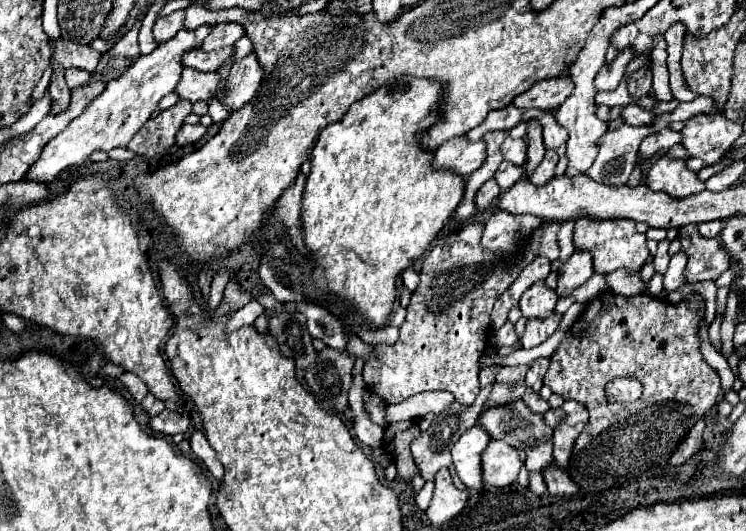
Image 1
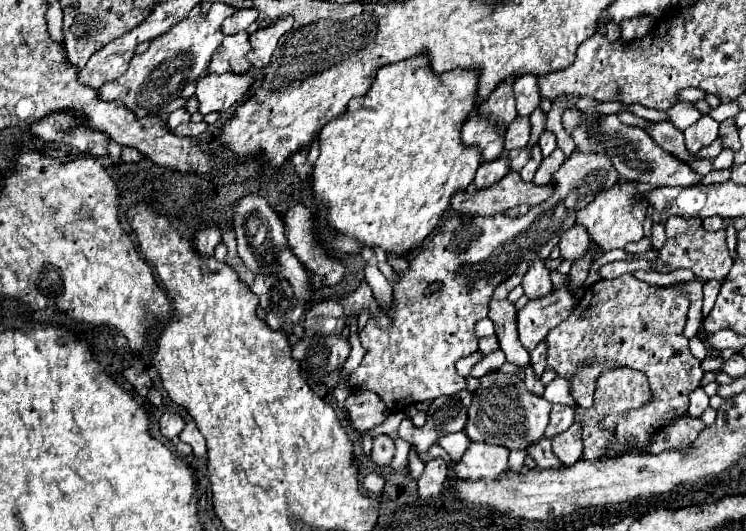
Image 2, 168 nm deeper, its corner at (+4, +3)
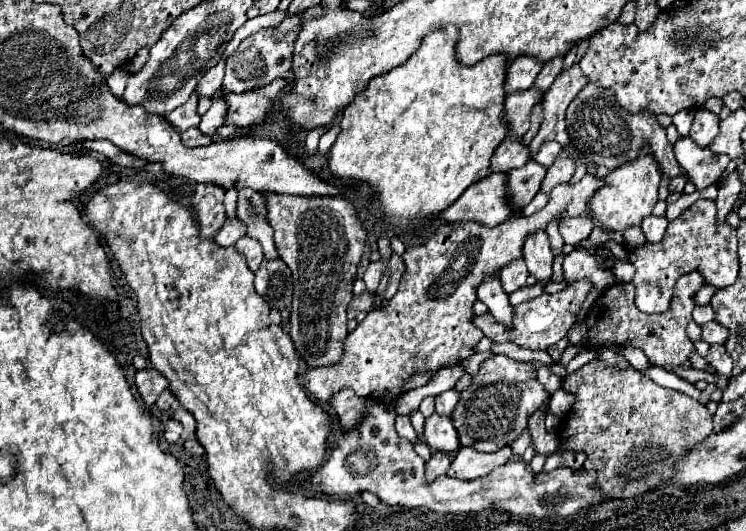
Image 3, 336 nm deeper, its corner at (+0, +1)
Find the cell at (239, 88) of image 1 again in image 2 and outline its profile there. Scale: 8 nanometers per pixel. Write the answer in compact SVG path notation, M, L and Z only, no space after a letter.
M288 16L288 18L280 18L276 24L272 26L266 26L266 28L260 28L256 30L254 34L250 34L250 44L252 44L252 52L250 52L250 62L254 64L254 68L262 68L270 62L270 56L280 40L280 36L284 32L288 32L294 24L294 18Z

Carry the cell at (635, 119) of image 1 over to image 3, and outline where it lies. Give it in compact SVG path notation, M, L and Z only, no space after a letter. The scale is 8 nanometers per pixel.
M690 136L676 140L674 154L698 190L716 184L730 162L730 158L726 158L724 154L714 154L710 148L700 148Z

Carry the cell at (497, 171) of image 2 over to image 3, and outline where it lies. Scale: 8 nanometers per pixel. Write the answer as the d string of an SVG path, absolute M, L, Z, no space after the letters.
M510 134L494 152L492 156L492 164L490 164L490 172L504 172L508 174L514 168L522 168L526 162L530 160L528 148L520 142L520 138L516 138L514 134Z

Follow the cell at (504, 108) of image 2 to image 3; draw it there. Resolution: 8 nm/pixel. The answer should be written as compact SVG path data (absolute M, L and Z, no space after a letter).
M520 56L516 58L508 70L506 70L506 82L504 82L504 90L506 94L514 94L518 90L526 90L532 86L534 78L540 72L540 62L528 56Z

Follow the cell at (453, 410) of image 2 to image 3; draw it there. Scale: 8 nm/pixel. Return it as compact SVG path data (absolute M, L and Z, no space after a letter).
M446 390L446 392L438 394L436 396L436 412L452 418L452 412L454 412L454 406L458 404L458 398L460 398L460 392L456 392L456 390Z

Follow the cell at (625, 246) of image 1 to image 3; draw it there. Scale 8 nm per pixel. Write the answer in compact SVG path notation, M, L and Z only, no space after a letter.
M644 150L642 156L634 162L628 162L624 166L618 166L618 170L612 170L606 176L606 184L602 190L594 194L590 200L590 214L606 232L626 232L628 228L640 226L644 218L652 214L654 204L658 202L658 186L660 186L662 174L660 168L656 166L654 158Z

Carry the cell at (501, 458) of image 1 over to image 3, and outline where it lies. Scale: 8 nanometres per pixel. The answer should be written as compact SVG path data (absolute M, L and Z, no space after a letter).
M504 446L492 454L484 454L474 448L460 448L446 474L458 480L472 480L490 474L494 468L506 464L510 458L512 458L510 446Z

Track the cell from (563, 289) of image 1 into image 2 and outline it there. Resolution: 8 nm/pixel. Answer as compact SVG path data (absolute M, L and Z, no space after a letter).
M572 226L560 236L560 254L564 260L580 260L590 244L590 236L584 226Z

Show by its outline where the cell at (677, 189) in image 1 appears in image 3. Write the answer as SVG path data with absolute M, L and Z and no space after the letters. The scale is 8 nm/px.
M586 84L586 88L570 102L566 110L566 130L576 152L598 168L604 166L608 170L614 170L630 160L636 160L640 152L648 148L658 162L662 176L676 178L684 174L682 166L678 166L674 158L672 144L666 140L664 128L656 122L656 116L652 112L626 112L622 106L616 104L616 98L614 94L610 94L610 90L596 84Z

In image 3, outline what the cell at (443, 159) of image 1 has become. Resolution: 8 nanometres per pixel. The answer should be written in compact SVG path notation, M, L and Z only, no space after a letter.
M534 88L522 90L518 94L510 94L504 100L504 122L508 126L508 134L516 134L518 138L526 134L530 128L530 110L534 104L542 100L542 94Z

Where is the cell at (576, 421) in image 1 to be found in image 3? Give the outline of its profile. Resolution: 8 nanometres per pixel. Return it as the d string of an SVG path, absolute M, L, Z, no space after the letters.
M558 450L554 454L548 456L546 464L544 464L544 472L550 472L550 470L556 470L556 468L572 468L572 470L578 470L586 460L586 454L582 452L572 452L572 450Z

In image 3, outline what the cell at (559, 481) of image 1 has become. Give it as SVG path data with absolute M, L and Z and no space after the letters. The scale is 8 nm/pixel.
M536 412L528 420L528 430L534 442L534 452L550 456L558 450L558 436L554 432L548 432L544 426L544 416L542 412Z

